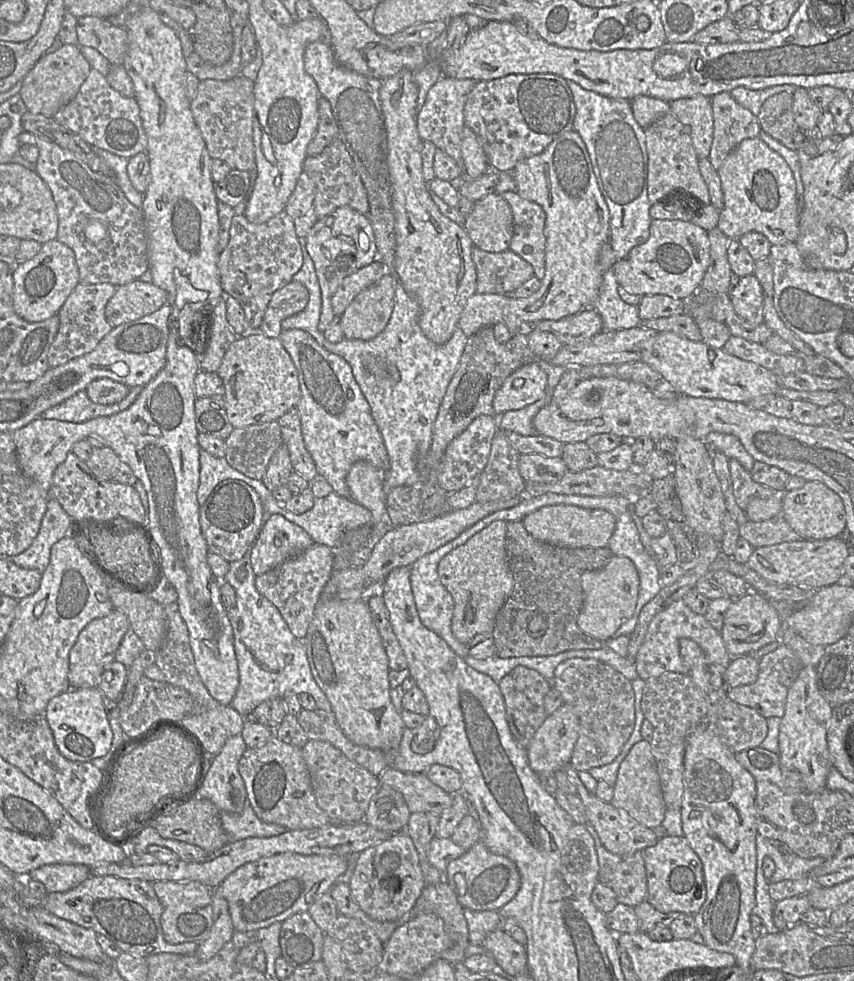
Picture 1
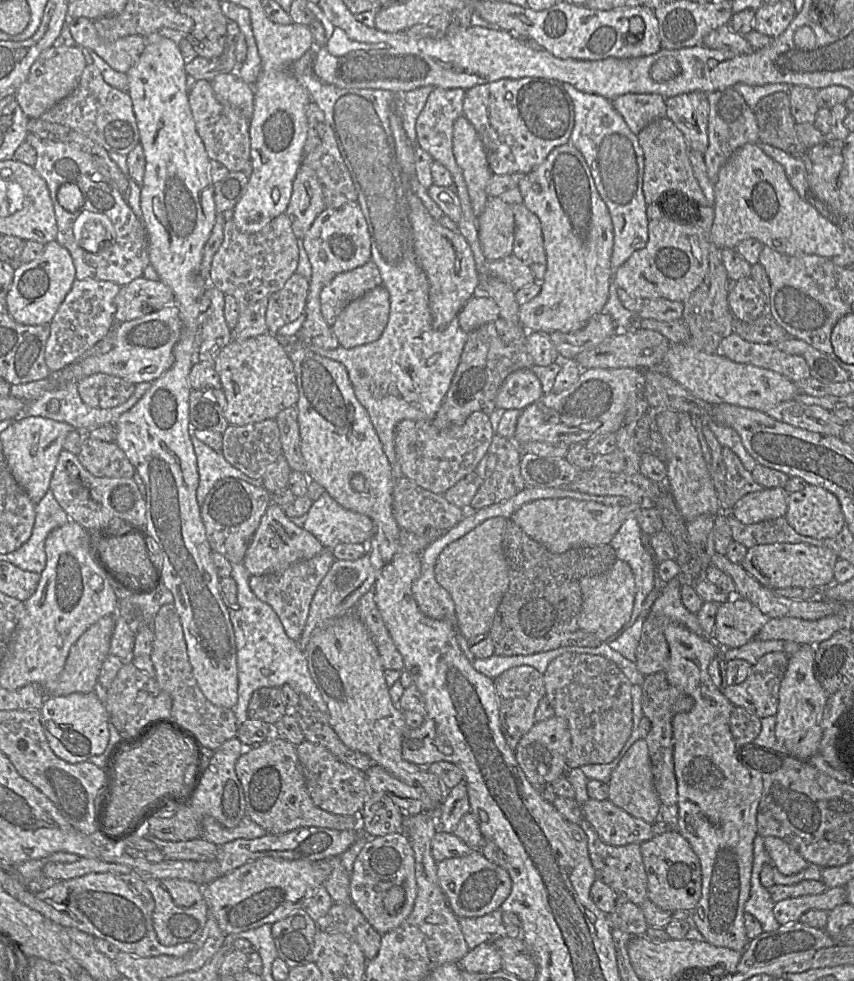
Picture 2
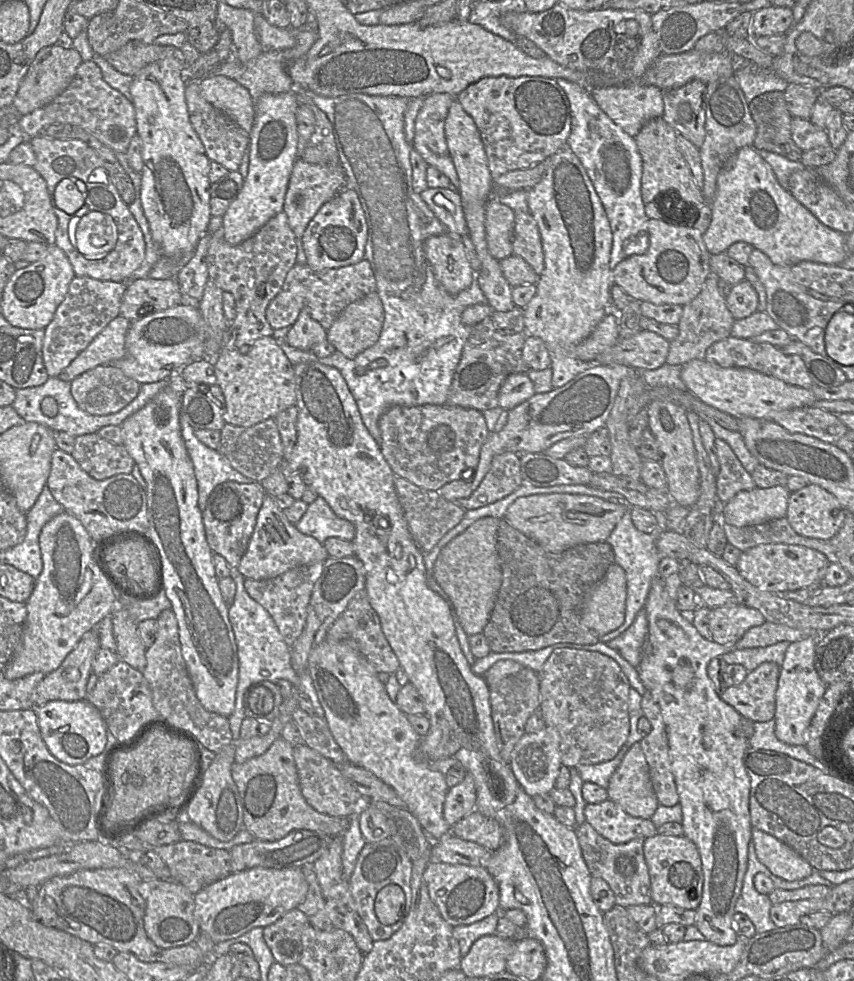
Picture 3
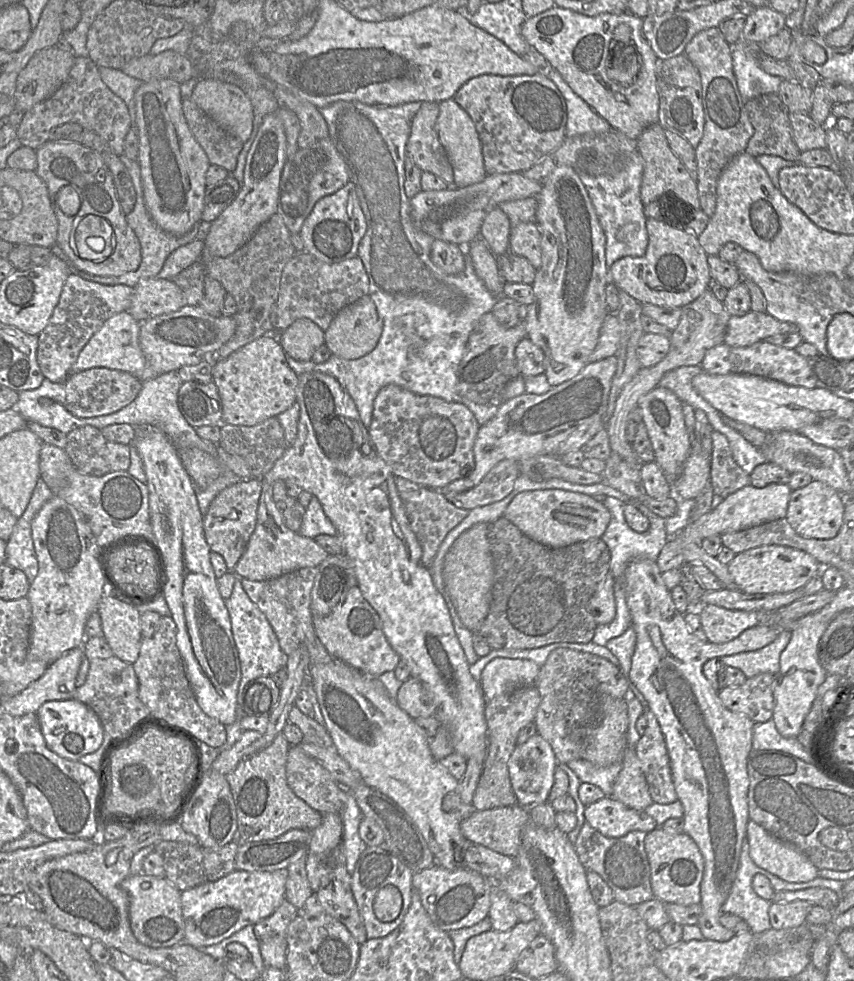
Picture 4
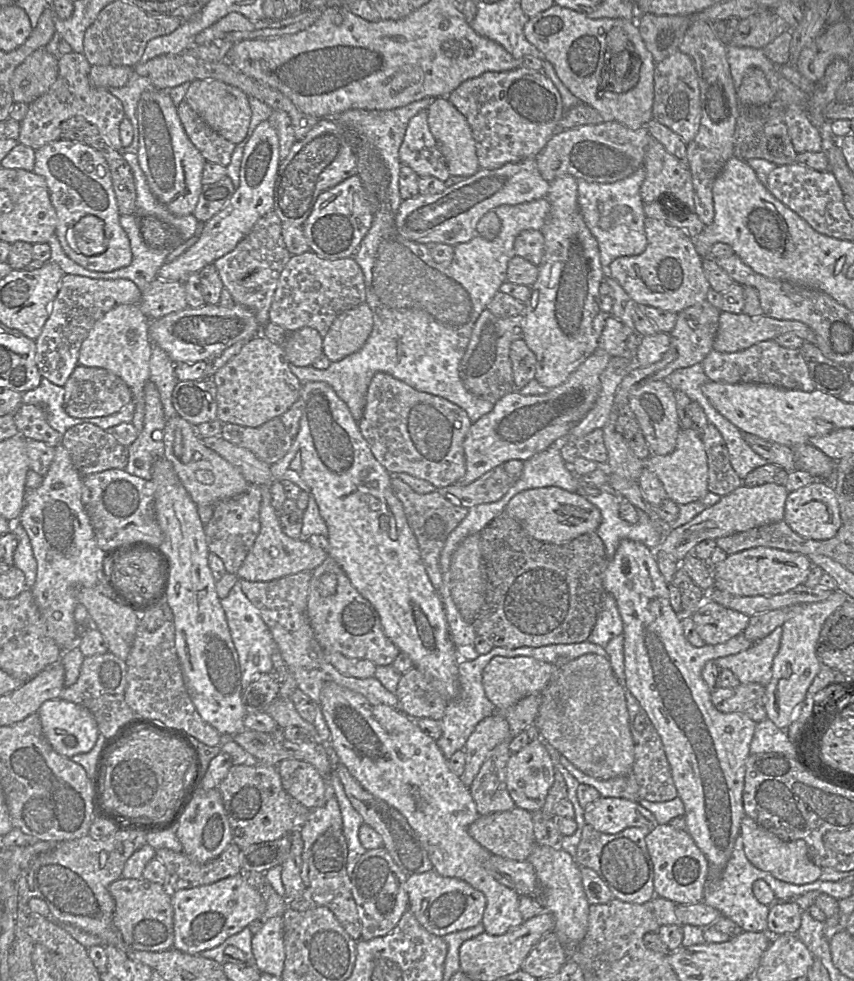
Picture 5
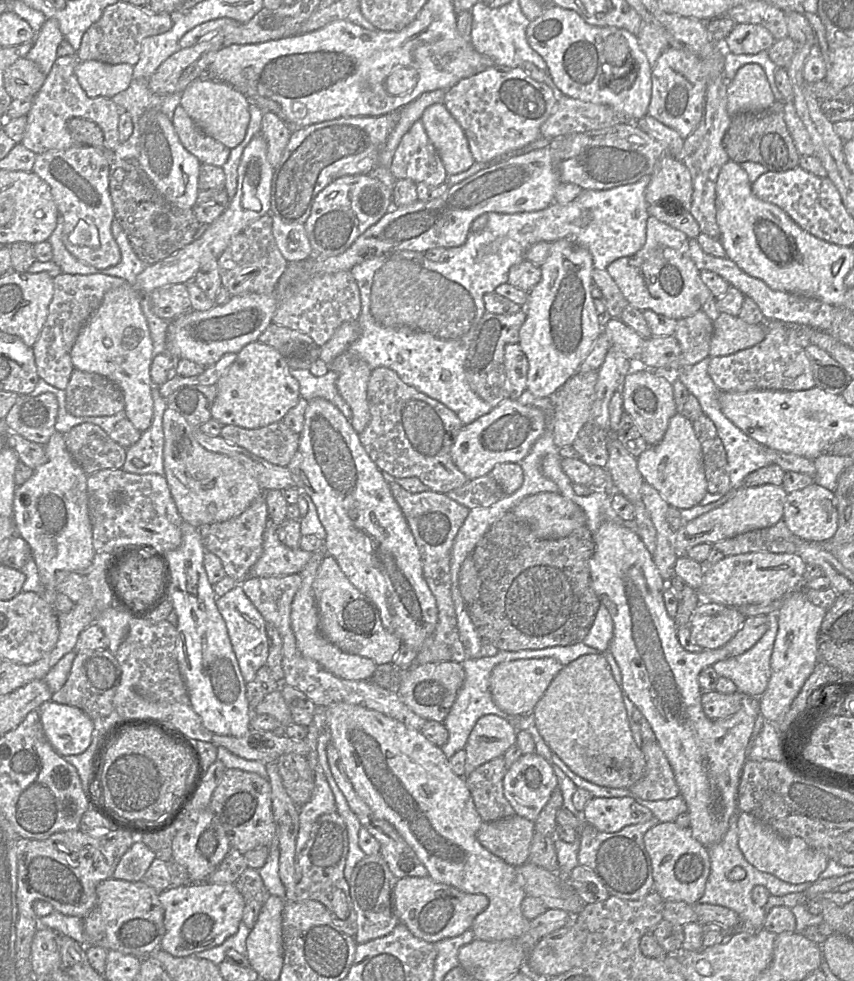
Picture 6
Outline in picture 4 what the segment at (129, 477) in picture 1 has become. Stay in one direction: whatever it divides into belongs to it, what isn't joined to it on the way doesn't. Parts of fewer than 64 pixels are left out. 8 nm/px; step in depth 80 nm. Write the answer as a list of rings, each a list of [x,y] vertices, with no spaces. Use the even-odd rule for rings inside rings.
[[[90,425],[70,431],[64,450],[80,473],[91,476],[128,471],[131,463],[128,444],[111,442]]]

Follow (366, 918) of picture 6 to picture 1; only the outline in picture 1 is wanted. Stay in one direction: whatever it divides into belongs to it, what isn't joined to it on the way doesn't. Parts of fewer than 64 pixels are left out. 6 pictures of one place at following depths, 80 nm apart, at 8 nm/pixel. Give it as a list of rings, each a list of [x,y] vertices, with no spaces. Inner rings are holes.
[[[405,831],[360,852],[349,883],[355,902],[369,917],[381,922],[396,921],[408,913],[425,886],[417,850]]]

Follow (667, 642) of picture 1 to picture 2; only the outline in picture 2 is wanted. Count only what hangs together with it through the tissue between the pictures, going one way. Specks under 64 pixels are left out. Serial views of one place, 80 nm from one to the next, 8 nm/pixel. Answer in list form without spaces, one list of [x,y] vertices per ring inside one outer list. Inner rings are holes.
[[[678,577],[661,587],[661,593],[652,605],[651,611],[644,622],[640,641],[636,648],[636,667],[645,677],[656,672],[664,671],[669,661],[669,647],[664,635],[664,628],[670,622],[686,627],[698,636],[703,637],[703,630],[697,615],[690,612],[682,603],[680,592],[683,584]]]

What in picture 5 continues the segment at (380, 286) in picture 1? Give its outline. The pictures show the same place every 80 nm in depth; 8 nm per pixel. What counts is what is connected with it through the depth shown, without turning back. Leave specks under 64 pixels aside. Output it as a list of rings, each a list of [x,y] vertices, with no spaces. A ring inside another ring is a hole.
[[[366,302],[342,312],[323,339],[323,354],[331,362],[338,362],[359,351],[371,334],[373,323],[373,313]]]

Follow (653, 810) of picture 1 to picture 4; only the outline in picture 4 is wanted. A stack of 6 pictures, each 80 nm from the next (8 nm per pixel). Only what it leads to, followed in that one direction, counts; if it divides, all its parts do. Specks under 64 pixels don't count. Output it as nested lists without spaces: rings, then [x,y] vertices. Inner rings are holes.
[[[627,747],[623,754],[622,767],[614,782],[611,797],[638,811],[645,811],[653,803],[634,747]]]

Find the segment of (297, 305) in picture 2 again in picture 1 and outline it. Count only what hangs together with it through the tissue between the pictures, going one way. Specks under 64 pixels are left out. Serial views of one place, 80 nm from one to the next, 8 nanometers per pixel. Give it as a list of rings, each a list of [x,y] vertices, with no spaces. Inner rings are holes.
[[[291,281],[272,294],[265,311],[259,331],[271,338],[279,338],[284,319],[301,312],[308,303],[309,293],[306,287]]]

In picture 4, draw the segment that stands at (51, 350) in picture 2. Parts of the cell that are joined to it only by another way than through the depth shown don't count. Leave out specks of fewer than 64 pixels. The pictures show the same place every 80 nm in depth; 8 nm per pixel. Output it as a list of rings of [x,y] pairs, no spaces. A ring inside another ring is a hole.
[[[71,273],[47,326],[38,336],[37,361],[44,377],[54,383],[64,383],[91,337],[109,318],[127,311],[133,292],[133,287],[124,284],[105,285]]]

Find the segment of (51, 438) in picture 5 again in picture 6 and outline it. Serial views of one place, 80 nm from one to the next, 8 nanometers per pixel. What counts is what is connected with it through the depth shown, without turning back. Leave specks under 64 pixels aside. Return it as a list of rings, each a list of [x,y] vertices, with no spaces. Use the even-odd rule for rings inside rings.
[[[53,393],[19,395],[4,421],[10,432],[46,445],[55,430],[58,401]]]

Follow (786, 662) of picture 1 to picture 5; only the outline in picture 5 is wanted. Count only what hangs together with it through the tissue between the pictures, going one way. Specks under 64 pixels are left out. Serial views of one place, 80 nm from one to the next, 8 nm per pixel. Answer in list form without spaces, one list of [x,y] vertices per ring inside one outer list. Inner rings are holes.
[[[740,684],[734,688],[717,688],[711,692],[714,707],[722,713],[744,713],[756,724],[767,718],[765,686]]]

